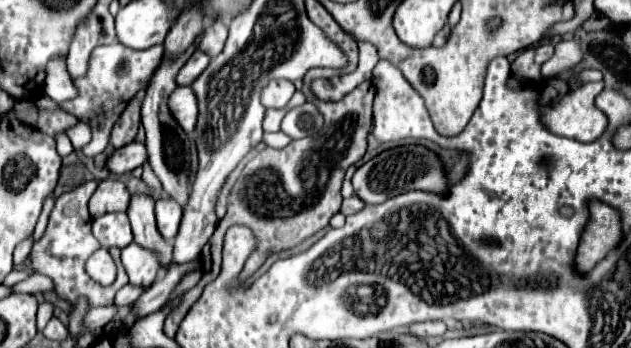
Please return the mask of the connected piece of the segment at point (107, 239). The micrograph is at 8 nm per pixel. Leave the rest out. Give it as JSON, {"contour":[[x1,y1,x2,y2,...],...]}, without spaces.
{"contour":[[107,213,103,217,93,219,93,235,105,249,123,249,133,241,131,223,125,213]]}

